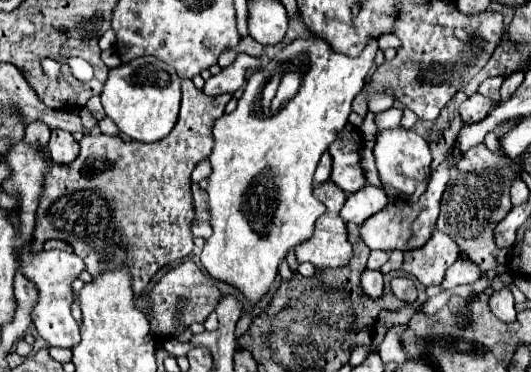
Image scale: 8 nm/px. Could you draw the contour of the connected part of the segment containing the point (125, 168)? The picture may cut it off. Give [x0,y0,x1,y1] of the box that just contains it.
[31,79,233,296]

